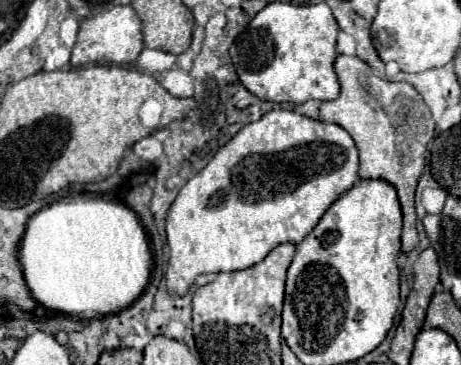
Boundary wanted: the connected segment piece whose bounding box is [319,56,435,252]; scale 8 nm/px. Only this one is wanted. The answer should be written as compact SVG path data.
M337 56L335 74L341 84L337 100L323 102L319 120L331 122L345 128L359 150L359 178L377 180L383 178L397 188L397 198L403 212L403 234L401 250L411 252L417 246L415 228L415 188L425 168L427 144L433 138L433 118L419 96L419 92L407 82L385 82L381 80L361 58Z

